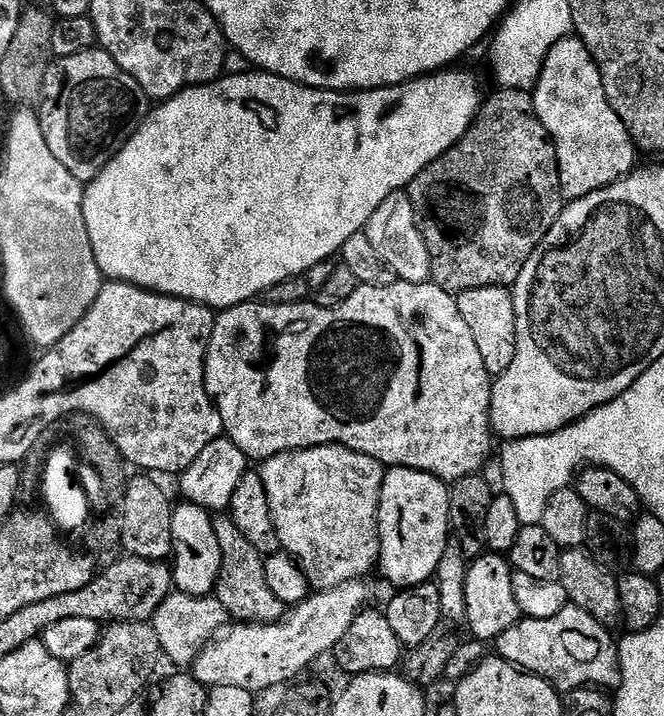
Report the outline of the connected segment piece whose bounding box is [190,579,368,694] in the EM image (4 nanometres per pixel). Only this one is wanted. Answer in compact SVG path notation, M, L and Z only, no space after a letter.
M363 579L351 580L325 592L317 591L301 604L295 605L284 619L272 624L236 622L225 627L209 640L190 665L191 675L207 689L239 686L241 690L250 690L254 694L295 681L299 677L296 675L306 671L319 656L327 652L329 655L335 650L346 630L350 630L350 622L354 622L354 618L365 611L368 588L364 583Z

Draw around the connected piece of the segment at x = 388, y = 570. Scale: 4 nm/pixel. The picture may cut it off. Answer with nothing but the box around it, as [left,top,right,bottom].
[376,468,450,590]

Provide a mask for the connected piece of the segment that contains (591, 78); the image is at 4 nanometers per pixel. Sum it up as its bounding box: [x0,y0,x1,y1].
[532,36,638,201]

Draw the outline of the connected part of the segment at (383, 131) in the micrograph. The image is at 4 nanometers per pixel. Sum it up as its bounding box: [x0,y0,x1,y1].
[84,70,482,310]

